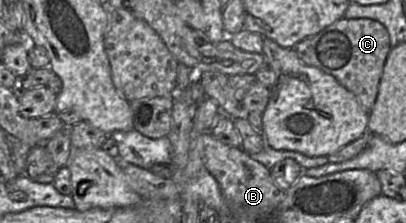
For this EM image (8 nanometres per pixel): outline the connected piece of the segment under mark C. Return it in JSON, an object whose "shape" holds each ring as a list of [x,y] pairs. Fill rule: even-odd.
{"shape":[[[341,18],[316,35],[297,43],[293,49],[300,60],[335,77],[352,92],[362,109],[370,113],[377,98],[384,65],[390,52],[390,38],[384,25],[369,19]]]}

